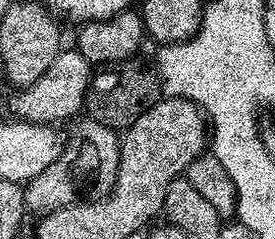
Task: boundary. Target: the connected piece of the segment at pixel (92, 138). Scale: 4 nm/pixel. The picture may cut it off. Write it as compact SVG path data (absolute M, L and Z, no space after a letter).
M91 118L82 119L77 121L79 124L74 137L68 140L69 147L71 144L72 147L78 148L74 152L74 164L70 160L63 159L59 164L48 166L48 170L44 170L35 180L25 185L26 207L31 213L45 214L63 207L68 200L66 195L74 184L74 172L82 180L91 176L92 179L99 180L106 186L113 185L114 178L118 174L118 159L122 153L119 133Z

